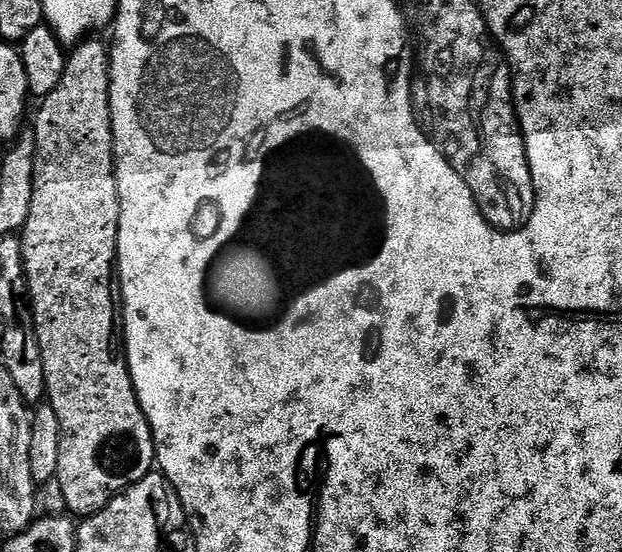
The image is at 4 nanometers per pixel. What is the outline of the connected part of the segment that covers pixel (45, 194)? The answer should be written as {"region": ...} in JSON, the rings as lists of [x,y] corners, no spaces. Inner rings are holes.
{"region":[[[84,39],[74,46],[73,52],[75,54],[68,56],[66,58],[63,74],[59,80],[59,86],[53,90],[53,92],[47,94],[46,97],[42,98],[41,104],[43,105],[39,109],[39,114],[35,117],[35,141],[33,140],[33,164],[31,167],[31,196],[26,204],[25,216],[21,221],[21,250],[23,256],[23,275],[25,278],[25,293],[29,298],[29,313],[31,309],[31,317],[35,320],[35,329],[33,325],[33,341],[39,350],[39,359],[43,367],[43,384],[45,386],[45,397],[49,402],[49,406],[55,412],[56,423],[59,424],[59,432],[61,434],[59,438],[59,458],[56,460],[55,469],[59,473],[59,493],[63,496],[63,501],[72,509],[70,512],[72,514],[79,513],[78,515],[90,515],[95,512],[96,509],[100,508],[128,480],[127,476],[130,475],[134,469],[140,469],[138,472],[140,474],[146,475],[152,472],[153,462],[155,461],[155,440],[151,438],[151,428],[149,423],[145,419],[145,415],[141,411],[139,406],[139,400],[135,394],[135,388],[131,382],[130,375],[127,374],[127,363],[126,360],[121,359],[120,354],[117,352],[117,345],[111,342],[111,320],[116,320],[117,317],[117,301],[113,296],[113,266],[116,264],[115,260],[115,231],[117,228],[116,222],[113,218],[119,209],[119,196],[117,195],[117,189],[115,187],[115,159],[113,156],[113,146],[111,143],[111,104],[109,103],[109,97],[107,92],[109,91],[109,83],[111,78],[109,76],[109,49],[106,44],[102,45],[99,41],[91,41],[92,39]]]}

